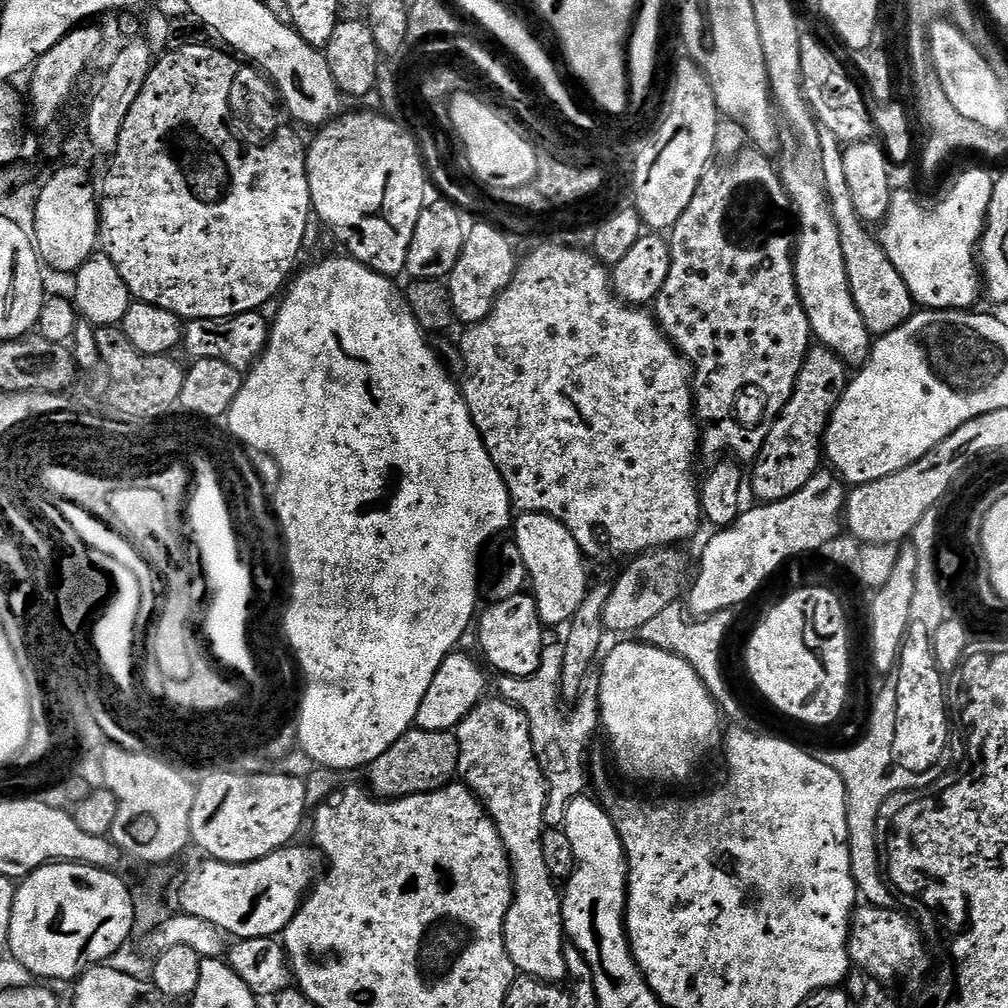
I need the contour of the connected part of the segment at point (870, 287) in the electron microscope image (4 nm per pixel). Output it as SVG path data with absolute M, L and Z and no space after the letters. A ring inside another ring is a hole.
M825 128L820 129L819 153L824 189L832 208L832 217L838 226L838 238L842 242L842 258L846 258L846 278L850 282L850 294L854 294L854 306L858 306L858 314L862 314L862 322L866 322L869 332L874 336L884 335L912 317L912 295L902 274L894 270L894 262L890 262L873 229L861 220L854 206L854 198L850 198L850 186L846 183L844 148L840 140L834 138L834 133Z

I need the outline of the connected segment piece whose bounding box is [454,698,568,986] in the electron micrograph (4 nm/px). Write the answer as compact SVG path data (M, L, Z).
M485 698L475 704L470 714L466 714L466 718L462 718L460 725L454 729L460 747L458 776L488 812L488 817L494 822L508 852L508 861L512 867L512 905L504 923L506 954L510 954L510 962L519 975L540 980L543 984L560 986L568 980L568 967L564 957L564 906L561 889L557 881L553 880L546 867L546 857L542 854L548 783L544 781L538 758L534 754L534 742L530 738L530 722L526 714L509 700L495 699Z

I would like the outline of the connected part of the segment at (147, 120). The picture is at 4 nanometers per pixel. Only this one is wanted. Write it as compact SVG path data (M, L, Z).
M188 44L185 48L175 48L164 53L153 63L150 74L142 86L142 94L138 94L134 106L130 106L130 114L126 114L126 122L122 122L122 134L118 138L115 152L111 153L112 165L108 168L108 177L104 180L104 192L102 188L102 195L98 200L100 209L98 244L103 255L109 256L114 266L118 266L122 282L126 282L129 292L139 303L153 304L162 310L170 310L185 322L202 318L225 320L231 316L263 309L265 307L263 304L270 303L272 299L275 301L289 283L293 275L292 267L295 266L296 259L304 248L304 239L308 236L308 219L313 219L314 216L306 170L308 154L305 141L300 141L299 134L287 126L277 131L270 144L244 151L230 123L232 114L229 100L232 98L238 64L231 60L233 57L227 51L219 52L208 44Z

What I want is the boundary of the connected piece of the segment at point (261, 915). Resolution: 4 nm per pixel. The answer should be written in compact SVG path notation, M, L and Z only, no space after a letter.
M285 846L249 864L227 864L205 859L192 873L179 881L180 908L185 916L214 922L236 940L279 937L287 924L298 914L304 898L318 879L318 856L311 847Z

